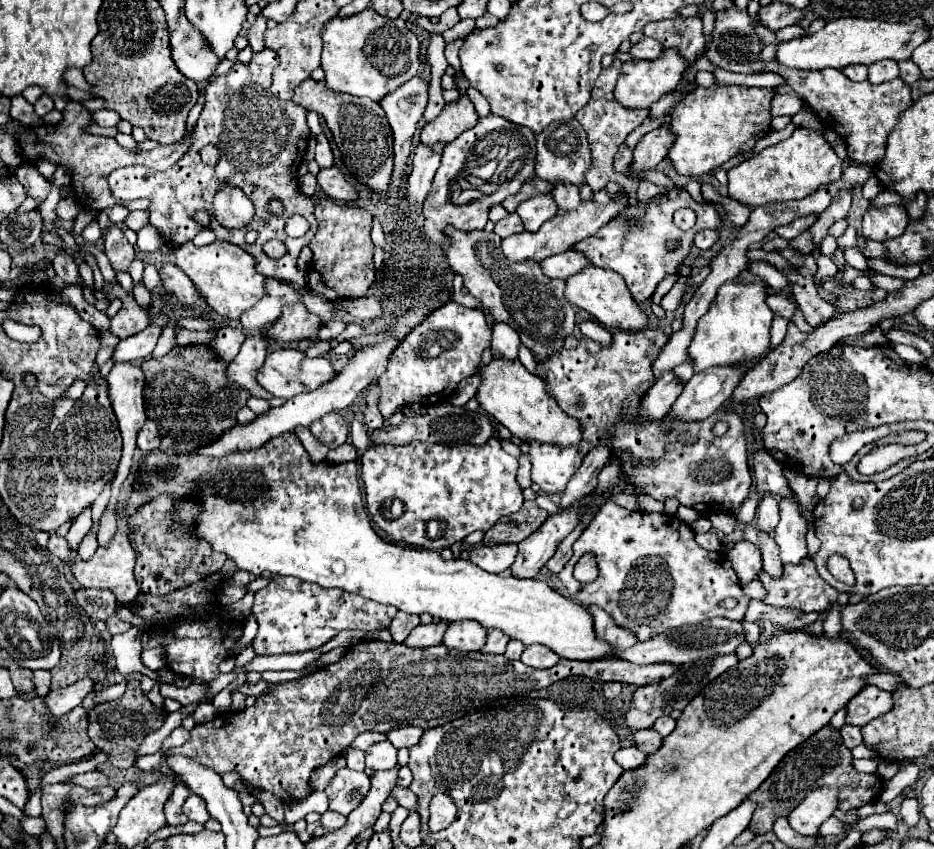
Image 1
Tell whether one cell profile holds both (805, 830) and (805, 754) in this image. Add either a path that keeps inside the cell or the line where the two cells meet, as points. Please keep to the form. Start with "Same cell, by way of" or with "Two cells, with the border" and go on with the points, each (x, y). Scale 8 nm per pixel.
Two cells, with the border (788, 817), (790, 812), (804, 800), (808, 792), (823, 787), (832, 787), (837, 790), (839, 797), (837, 808)

